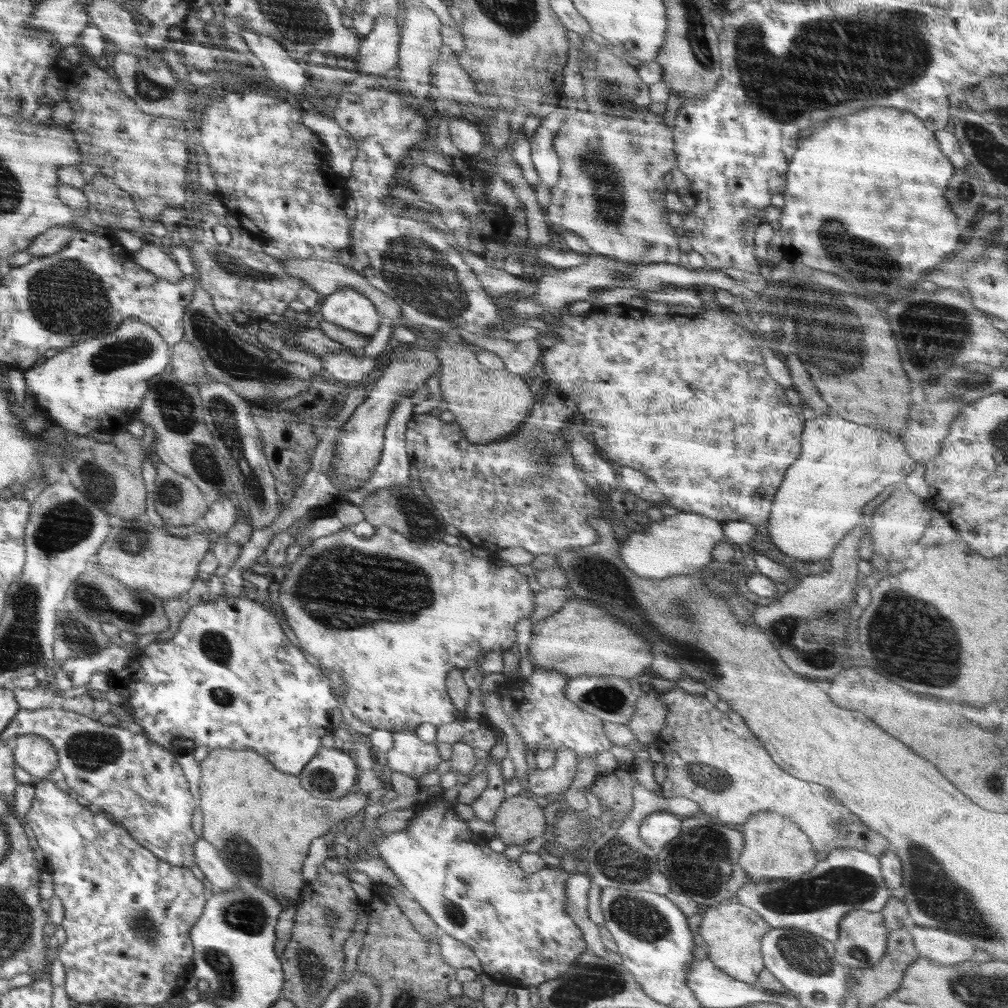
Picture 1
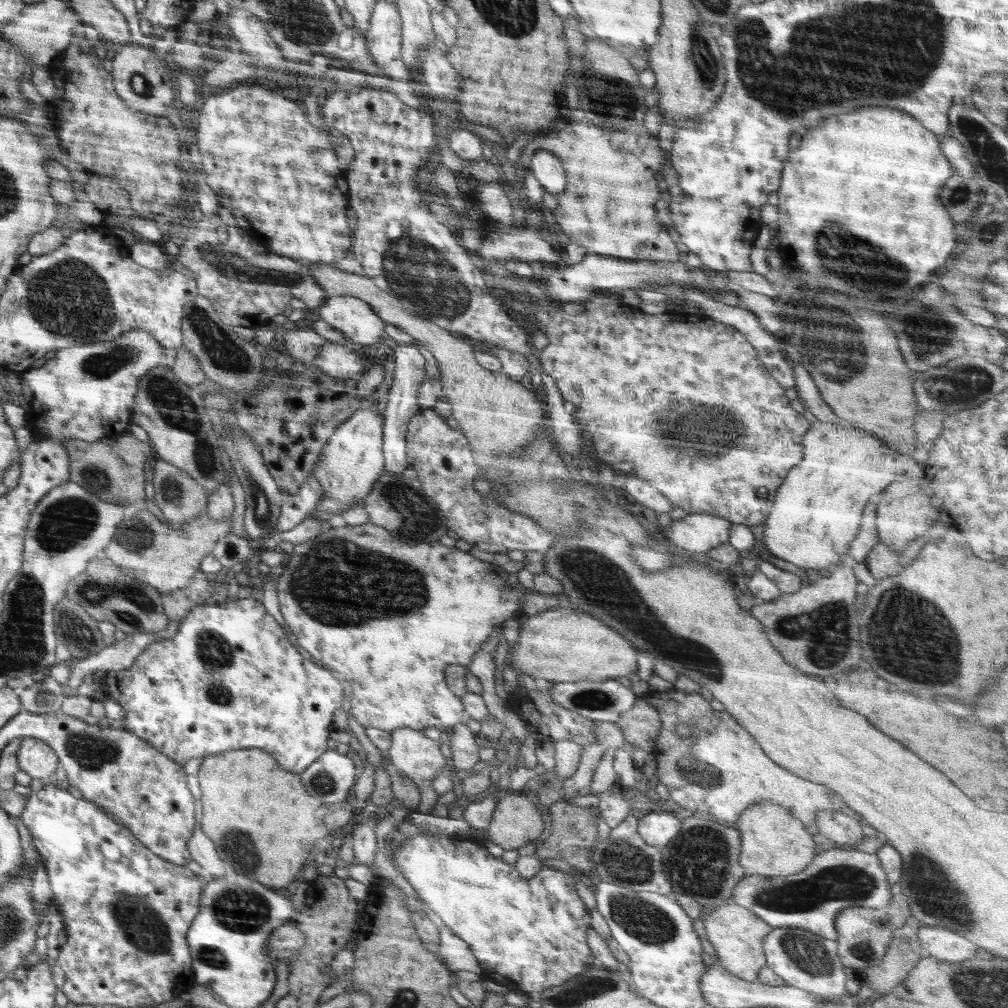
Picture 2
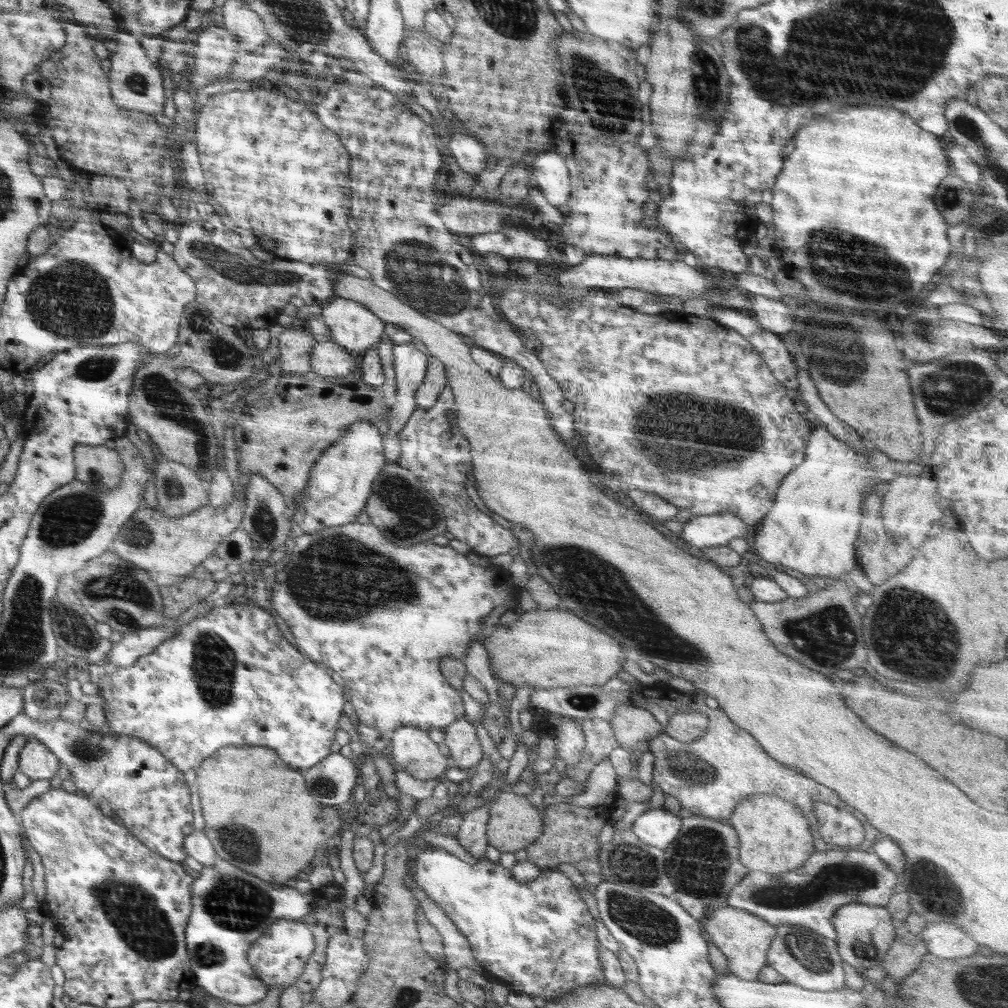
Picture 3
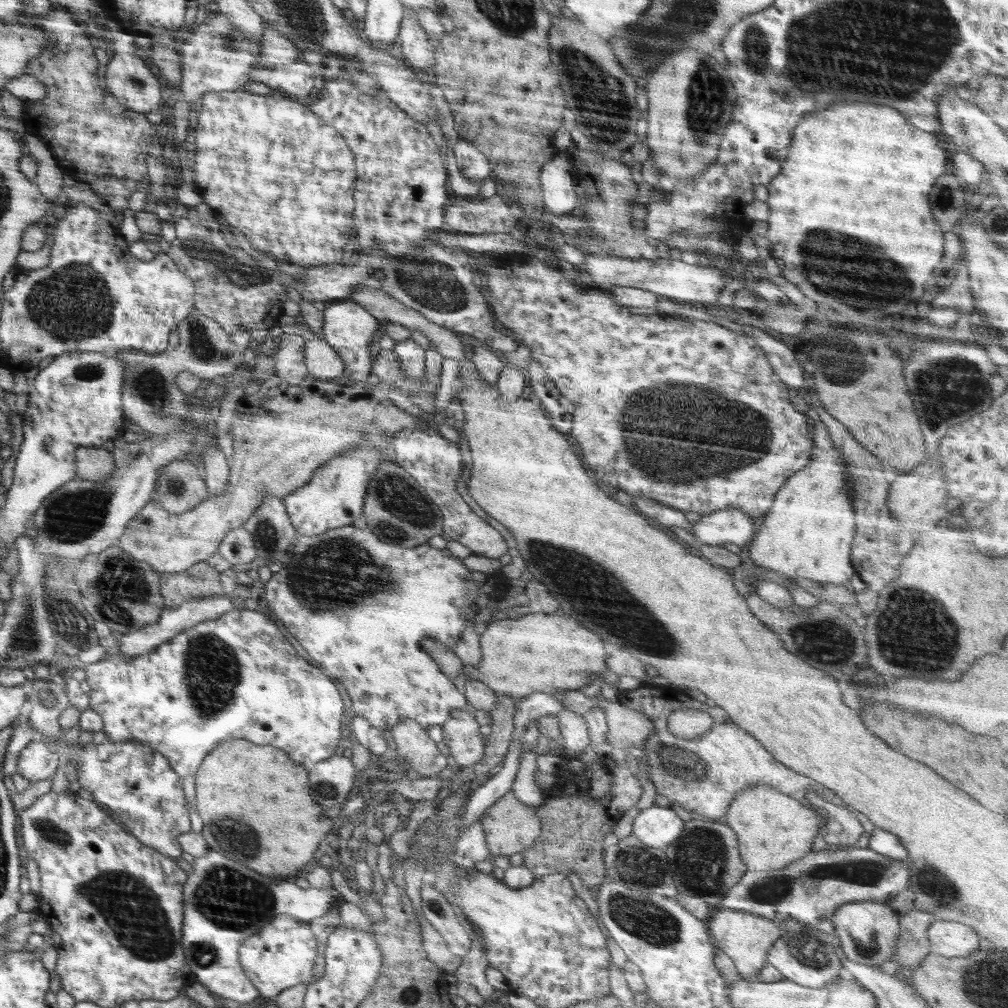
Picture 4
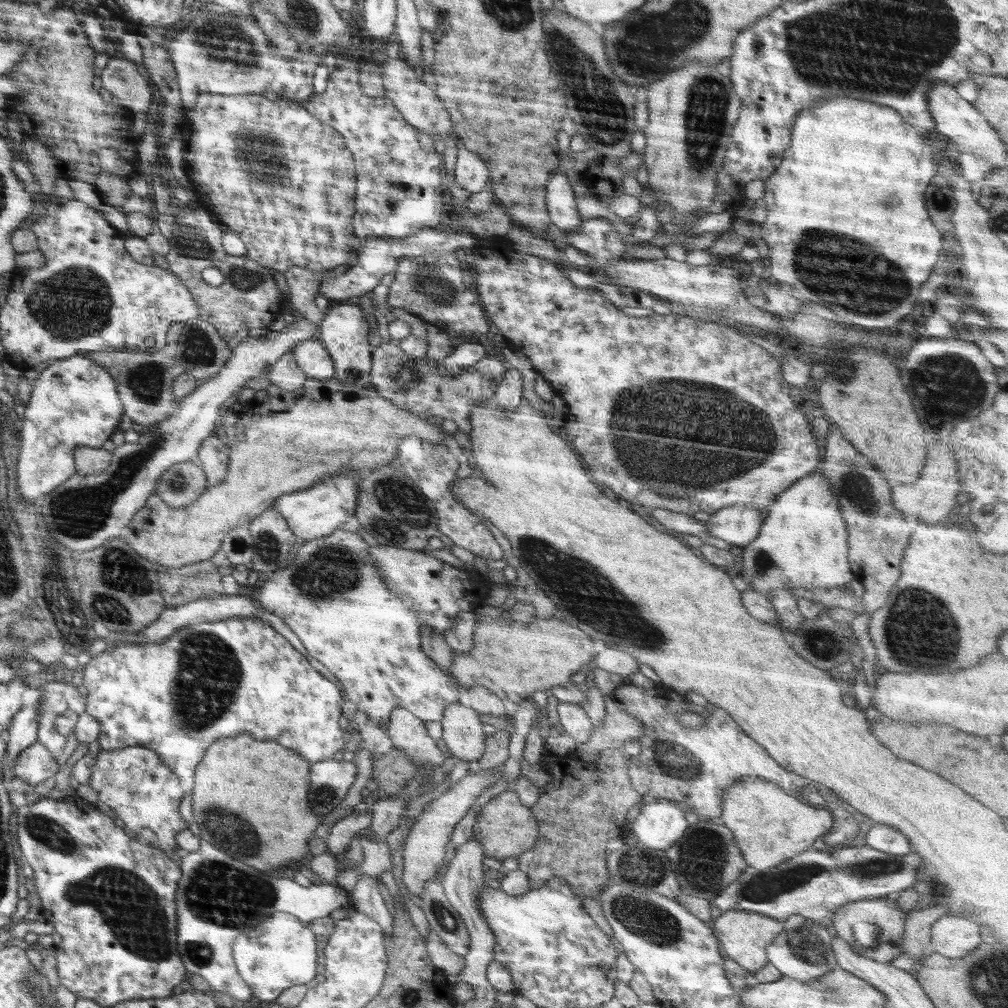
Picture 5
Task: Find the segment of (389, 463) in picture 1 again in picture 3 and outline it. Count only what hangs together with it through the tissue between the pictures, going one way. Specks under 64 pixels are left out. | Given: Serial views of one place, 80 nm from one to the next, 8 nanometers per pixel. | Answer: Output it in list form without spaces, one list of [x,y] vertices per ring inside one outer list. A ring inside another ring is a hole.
[[[413,343],[394,345],[394,370],[397,382],[396,397],[388,422],[389,429],[383,442],[383,453],[388,463],[396,463],[400,458],[397,434],[404,428],[410,415],[417,409],[414,395],[422,384],[427,371],[427,356],[417,350]]]

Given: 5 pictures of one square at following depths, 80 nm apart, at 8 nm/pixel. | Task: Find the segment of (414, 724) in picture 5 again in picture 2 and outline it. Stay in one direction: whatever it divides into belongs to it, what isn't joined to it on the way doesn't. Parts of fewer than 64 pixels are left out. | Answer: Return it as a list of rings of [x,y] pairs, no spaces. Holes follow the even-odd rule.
[[[402,727],[391,732],[391,747],[386,751],[385,758],[390,760],[398,771],[405,773],[421,790],[421,801],[417,812],[430,813],[437,802],[438,795],[431,788],[437,772],[447,772],[449,761],[440,751],[440,740],[428,738],[422,731]]]

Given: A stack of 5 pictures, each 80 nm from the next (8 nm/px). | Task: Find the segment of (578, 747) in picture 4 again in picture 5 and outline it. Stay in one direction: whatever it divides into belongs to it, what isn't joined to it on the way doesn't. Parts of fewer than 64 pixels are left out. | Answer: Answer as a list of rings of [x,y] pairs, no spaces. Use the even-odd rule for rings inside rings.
[[[562,702],[557,706],[557,711],[560,722],[564,726],[564,734],[574,738],[576,746],[590,738],[594,726],[580,705]]]

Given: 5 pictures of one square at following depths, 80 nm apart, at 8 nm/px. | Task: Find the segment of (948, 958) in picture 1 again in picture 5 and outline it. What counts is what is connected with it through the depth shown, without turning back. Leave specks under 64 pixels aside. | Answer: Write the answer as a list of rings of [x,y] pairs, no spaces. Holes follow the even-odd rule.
[[[946,914],[931,930],[931,950],[948,958],[962,958],[980,944],[980,925],[966,915]]]

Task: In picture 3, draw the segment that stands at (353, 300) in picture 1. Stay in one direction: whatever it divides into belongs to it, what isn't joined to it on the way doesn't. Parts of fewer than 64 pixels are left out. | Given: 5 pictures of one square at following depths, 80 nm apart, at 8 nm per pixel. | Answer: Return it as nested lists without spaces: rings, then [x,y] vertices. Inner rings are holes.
[[[334,297],[325,303],[321,315],[330,329],[331,340],[343,346],[346,352],[352,355],[355,366],[357,366],[357,370],[354,370],[354,372],[360,373],[361,377],[363,370],[360,359],[365,356],[367,348],[378,344],[382,340],[385,332],[385,322],[380,320],[373,312],[370,312],[364,305],[344,297]]]

